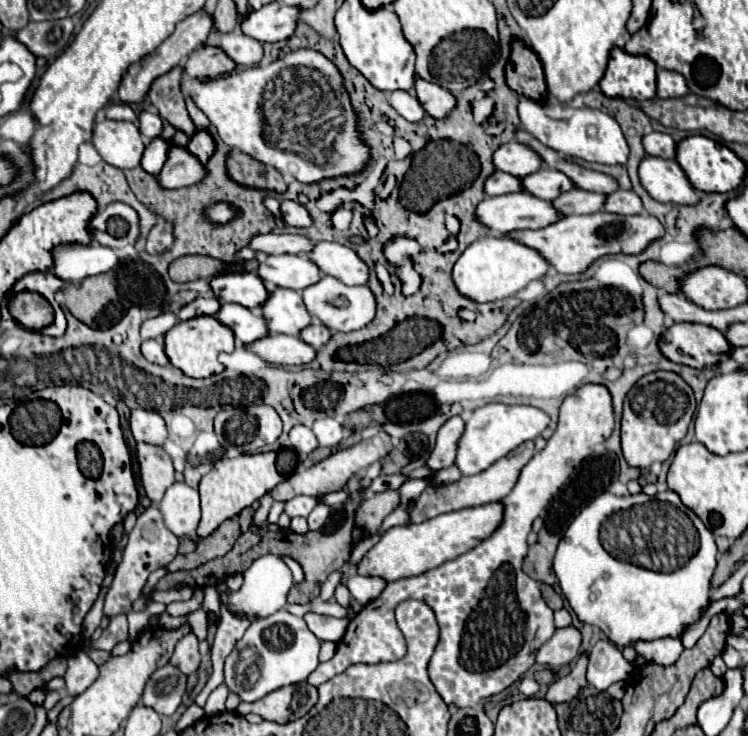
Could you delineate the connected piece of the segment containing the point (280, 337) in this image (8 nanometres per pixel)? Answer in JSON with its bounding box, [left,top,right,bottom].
[245,332,317,366]

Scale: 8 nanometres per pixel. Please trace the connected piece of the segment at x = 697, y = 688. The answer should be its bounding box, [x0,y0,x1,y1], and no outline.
[685,668,723,704]

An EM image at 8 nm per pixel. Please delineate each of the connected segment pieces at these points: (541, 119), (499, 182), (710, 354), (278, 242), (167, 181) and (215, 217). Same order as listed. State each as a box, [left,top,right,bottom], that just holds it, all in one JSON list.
[[519,96,629,164],[485,170,523,196],[659,322,731,370],[249,234,315,256],[155,148,205,190],[205,202,237,222]]

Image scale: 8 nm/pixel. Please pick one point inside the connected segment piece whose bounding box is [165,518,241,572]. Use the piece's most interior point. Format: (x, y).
(221, 541)

